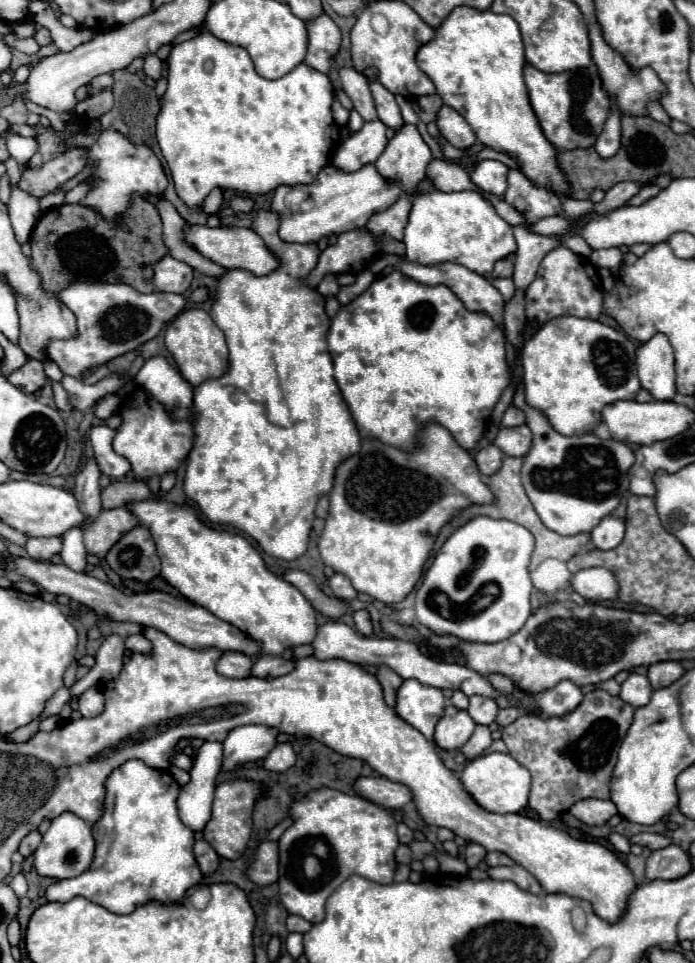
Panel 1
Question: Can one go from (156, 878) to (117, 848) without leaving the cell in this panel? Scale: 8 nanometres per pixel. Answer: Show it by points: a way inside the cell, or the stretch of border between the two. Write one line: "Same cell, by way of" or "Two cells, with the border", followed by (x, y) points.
Same cell, by way of (163, 874), (132, 862)

